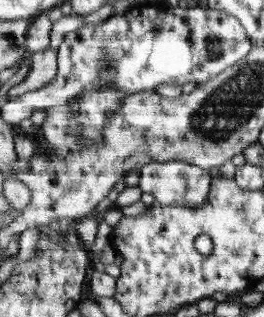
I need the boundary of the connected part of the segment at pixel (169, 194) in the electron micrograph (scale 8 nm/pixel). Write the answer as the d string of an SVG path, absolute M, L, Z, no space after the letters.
M182 161L150 162L141 171L138 187L143 192L153 194L156 202L162 205L201 206L210 194L211 174L209 171Z

